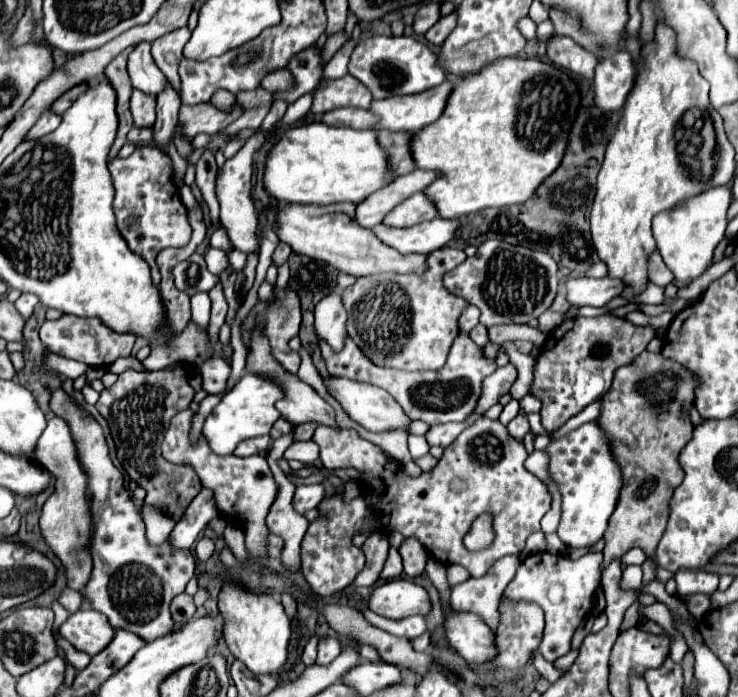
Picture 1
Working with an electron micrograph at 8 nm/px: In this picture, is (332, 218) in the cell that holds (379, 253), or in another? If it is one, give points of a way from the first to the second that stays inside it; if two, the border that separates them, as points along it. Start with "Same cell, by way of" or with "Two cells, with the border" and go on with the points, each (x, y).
Same cell, by way of (355, 235)

